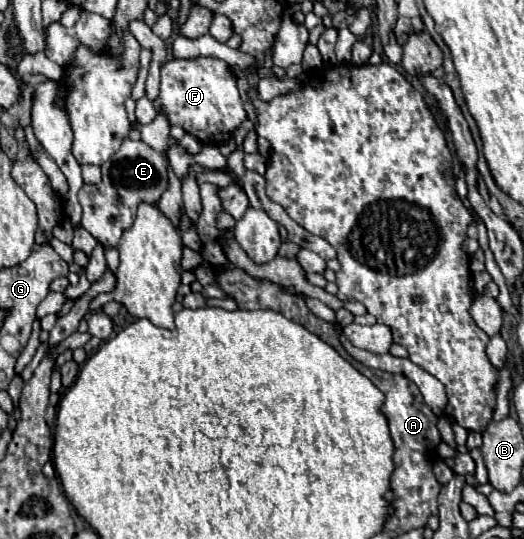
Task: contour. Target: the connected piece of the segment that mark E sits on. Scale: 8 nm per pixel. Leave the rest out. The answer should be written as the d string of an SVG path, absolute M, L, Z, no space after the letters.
M125 139L121 149L101 165L101 171L103 181L99 185L83 185L83 189L79 191L79 203L83 207L81 227L85 227L105 249L117 249L121 235L125 233L125 229L131 229L135 221L137 207L141 203L157 205L161 195L165 193L169 185L167 159L143 141Z

